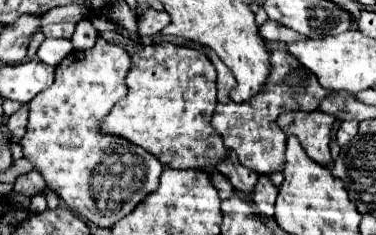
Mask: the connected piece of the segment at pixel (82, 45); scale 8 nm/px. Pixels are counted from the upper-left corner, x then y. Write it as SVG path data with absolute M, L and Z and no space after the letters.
M86 19L86 27L80 27L80 25L76 27L76 31L74 31L74 37L72 37L72 45L74 45L74 49L80 49L80 51L84 51L84 49L90 49L90 47L94 45L96 37L98 37L96 29L92 27L90 19Z

